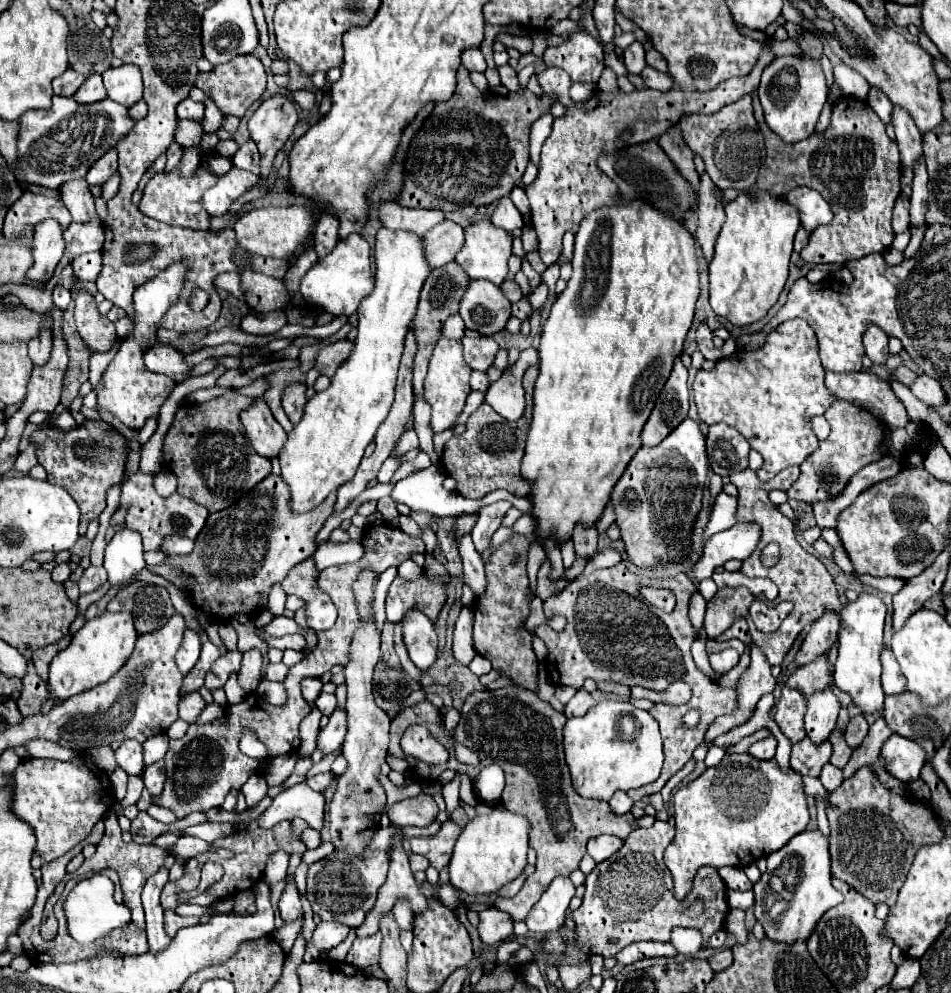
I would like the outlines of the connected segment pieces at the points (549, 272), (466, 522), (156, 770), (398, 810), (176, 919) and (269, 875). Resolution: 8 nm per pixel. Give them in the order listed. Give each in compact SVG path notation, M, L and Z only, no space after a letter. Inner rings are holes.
M560 260L549 266L542 274L542 281L548 286L549 294L548 299L552 299L555 296L556 282L560 278Z
M461 515L461 517L455 521L455 537L463 535L463 533L471 533L475 521L477 521L477 515Z
M157 761L149 767L145 767L143 782L147 791L151 793L151 797L159 797L163 793L163 785L165 785L165 763Z
M421 793L417 797L393 803L387 809L391 825L415 825L415 827L427 827L435 821L439 809L431 795Z
M169 911L165 913L165 929L167 929L167 935L169 937L175 937L175 933L183 927L189 927L189 925L195 925L199 923L199 919L185 919L185 917L179 917L179 915L169 915Z
M275 853L275 857L271 857L271 861L267 861L267 869L265 869L265 883L269 887L277 885L279 881L283 881L287 877L287 865L289 865L289 855L287 853Z

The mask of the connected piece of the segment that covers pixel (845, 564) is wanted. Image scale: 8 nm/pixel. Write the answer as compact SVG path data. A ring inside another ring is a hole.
M842 546L834 547L833 548L833 556L834 561L837 565L845 572L845 573L852 573L854 568L847 555L845 549Z

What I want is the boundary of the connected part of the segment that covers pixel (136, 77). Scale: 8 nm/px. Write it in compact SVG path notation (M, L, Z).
M135 65L109 69L107 73L103 73L103 83L107 89L107 97L125 107L135 105L143 97L143 81Z

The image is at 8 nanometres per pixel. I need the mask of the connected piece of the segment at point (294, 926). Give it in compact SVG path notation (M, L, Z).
M303 919L285 921L285 923L275 931L273 937L275 937L275 941L279 941L279 945L281 945L281 949L283 949L285 953L291 951L293 941L297 939L297 935L299 935L299 931L301 931L301 925L303 925Z

